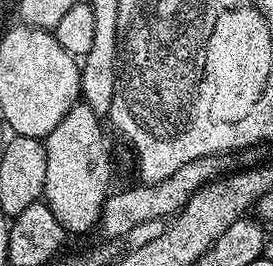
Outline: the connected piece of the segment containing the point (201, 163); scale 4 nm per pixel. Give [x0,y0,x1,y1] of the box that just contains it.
[98,154,224,240]

